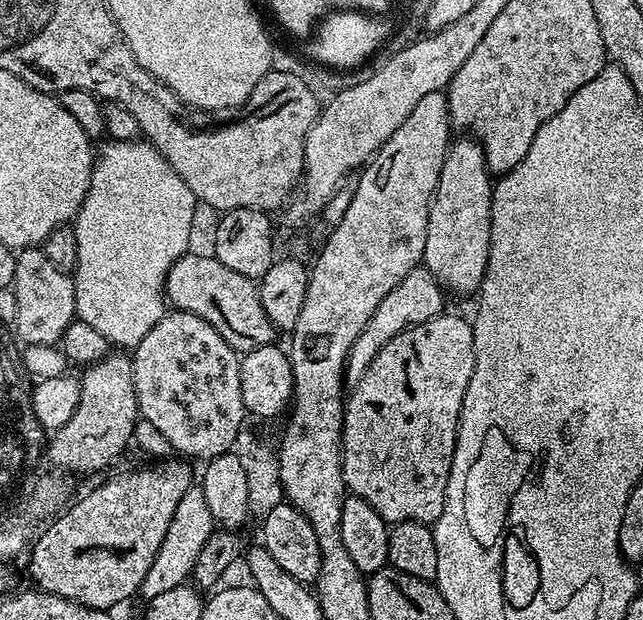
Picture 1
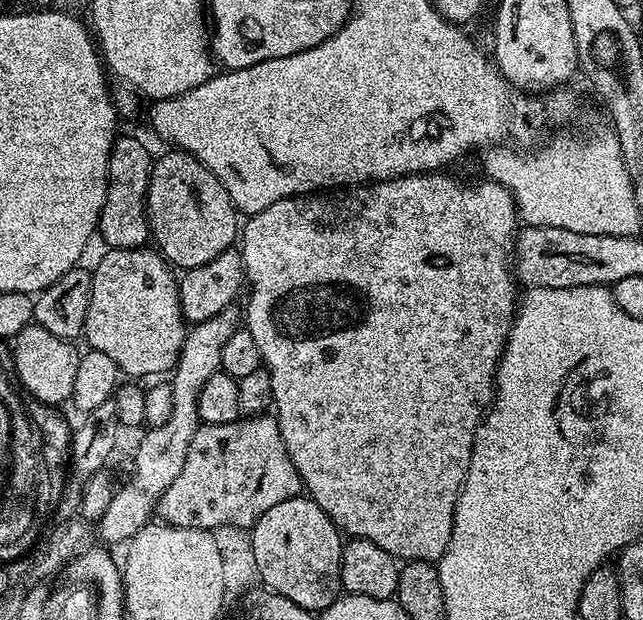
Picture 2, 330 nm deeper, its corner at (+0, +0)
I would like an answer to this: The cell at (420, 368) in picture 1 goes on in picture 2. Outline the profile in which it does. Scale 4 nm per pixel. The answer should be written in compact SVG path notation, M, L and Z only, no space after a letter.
M426 172L418 176L400 176L397 180L378 180L363 186L348 186L343 190L321 190L315 194L291 196L285 200L279 200L274 202L274 206L266 206L266 210L249 216L243 221L242 244L244 240L244 248L239 249L240 257L244 259L244 274L247 283L250 285L247 289L247 292L249 291L248 305L245 306L244 312L242 308L242 320L248 329L248 333L254 338L254 343L258 346L263 367L267 368L270 374L274 415L280 427L282 442L286 442L290 462L294 462L294 466L300 475L303 491L334 521L345 537L374 542L374 546L382 546L382 550L386 550L386 554L396 557L397 561L400 562L412 560L439 561L441 554L444 553L450 542L456 503L460 497L460 489L464 487L464 479L470 466L476 428L481 422L482 410L487 409L494 399L496 367L500 365L504 343L508 340L512 321L518 307L518 291L516 292L518 281L514 275L514 245L518 231L518 213L510 190L506 190L506 186L487 178L480 178L477 184L463 184L462 181L455 180L452 176L444 175L448 174Z

